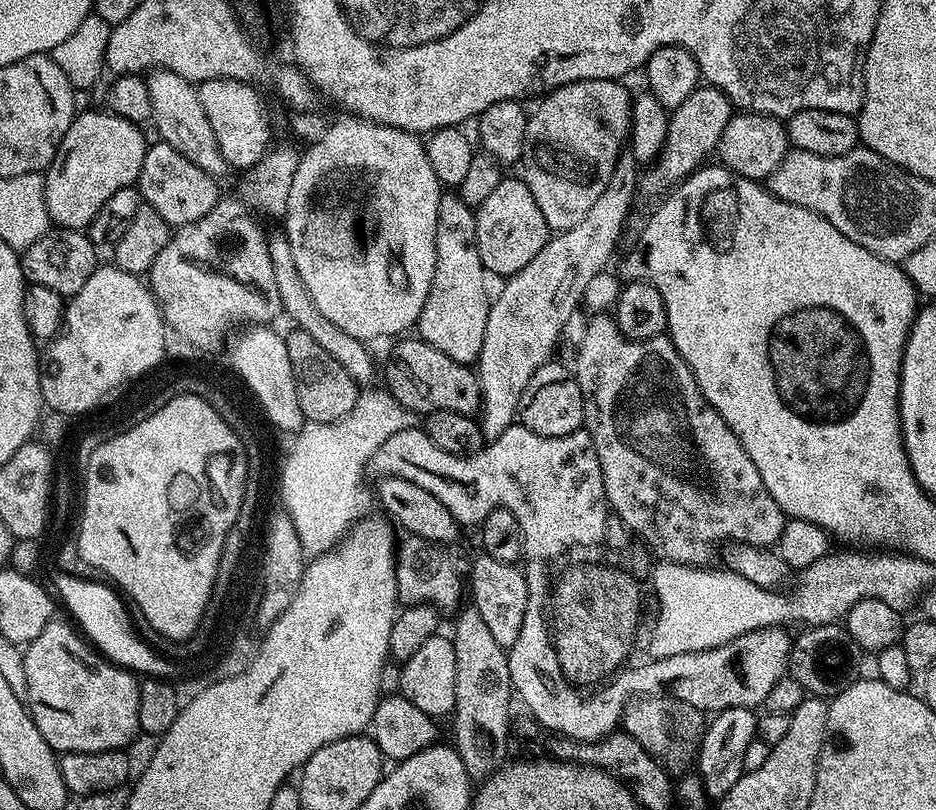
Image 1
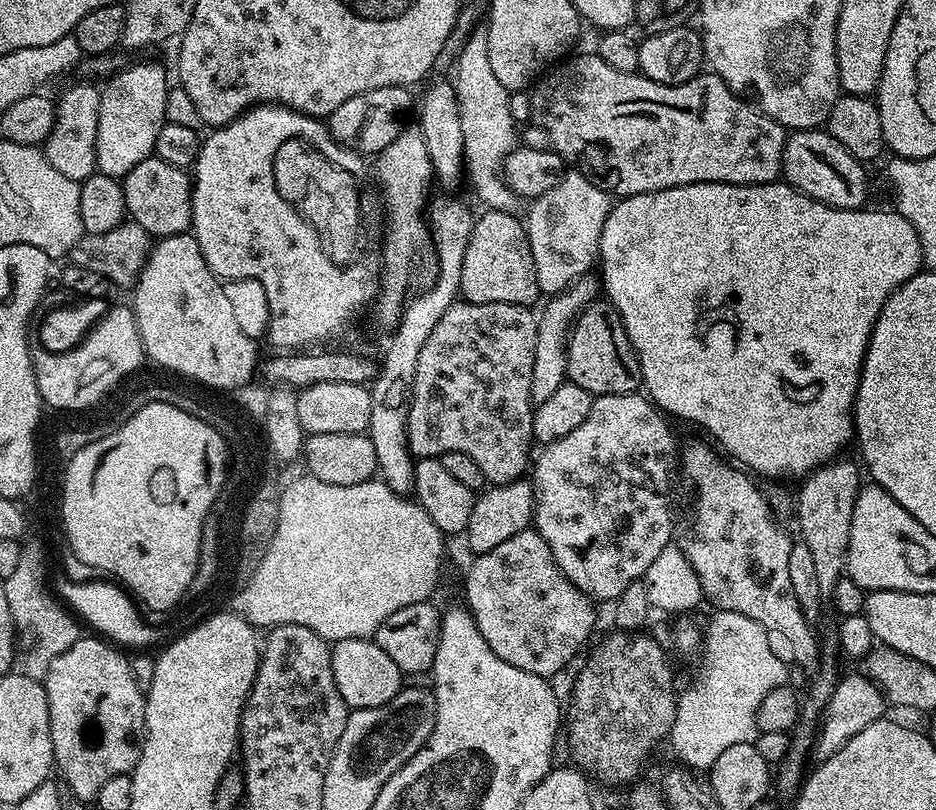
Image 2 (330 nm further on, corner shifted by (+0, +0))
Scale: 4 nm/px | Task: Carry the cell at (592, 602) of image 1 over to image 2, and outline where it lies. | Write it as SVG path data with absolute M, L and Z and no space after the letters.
M613 631L613 636L608 636L592 653L588 656L588 661L584 664L584 669L576 676L576 681L572 684L572 697L566 700L566 732L568 728L568 752L572 755L571 763L585 777L597 780L600 784L626 784L631 785L637 779L635 777L644 768L644 763L648 760L648 755L659 746L660 743L669 739L672 727L674 726L674 714L676 713L676 701L678 699L678 687L672 681L672 668L668 665L668 660L664 657L664 648L656 640L651 640L648 636L640 636L635 631Z

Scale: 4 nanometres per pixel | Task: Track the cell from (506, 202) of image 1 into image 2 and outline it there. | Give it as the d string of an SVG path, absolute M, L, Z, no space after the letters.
M484 210L475 217L470 234L470 246L466 246L466 258L462 258L462 282L460 296L472 304L482 302L506 302L507 304L535 305L542 293L534 274L534 254L530 254L528 230L523 219L511 212Z

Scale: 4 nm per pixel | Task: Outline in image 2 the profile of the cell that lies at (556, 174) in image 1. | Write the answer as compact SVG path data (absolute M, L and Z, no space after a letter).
M568 170L565 171L564 177L558 182L558 186L546 190L546 194L536 197L527 205L526 227L528 241L530 242L530 254L534 254L534 274L538 278L541 293L555 294L566 290L577 278L593 271L600 255L602 226L610 214L613 203L613 197L609 193L603 192L583 172Z

